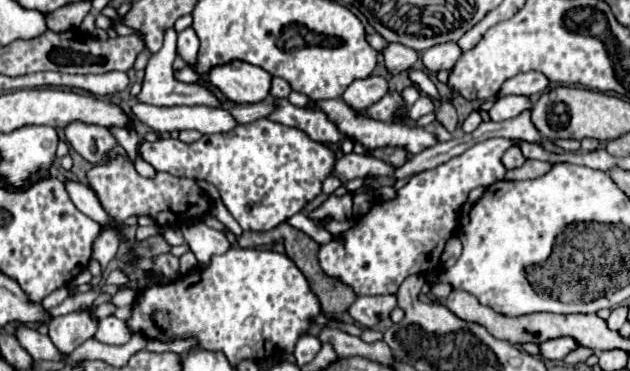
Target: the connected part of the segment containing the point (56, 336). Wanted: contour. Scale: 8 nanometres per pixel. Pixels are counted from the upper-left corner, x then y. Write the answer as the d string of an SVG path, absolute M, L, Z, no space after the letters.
M92 305L80 311L72 311L64 317L54 317L48 325L52 343L62 353L72 353L88 337L94 337L98 319L92 315Z

